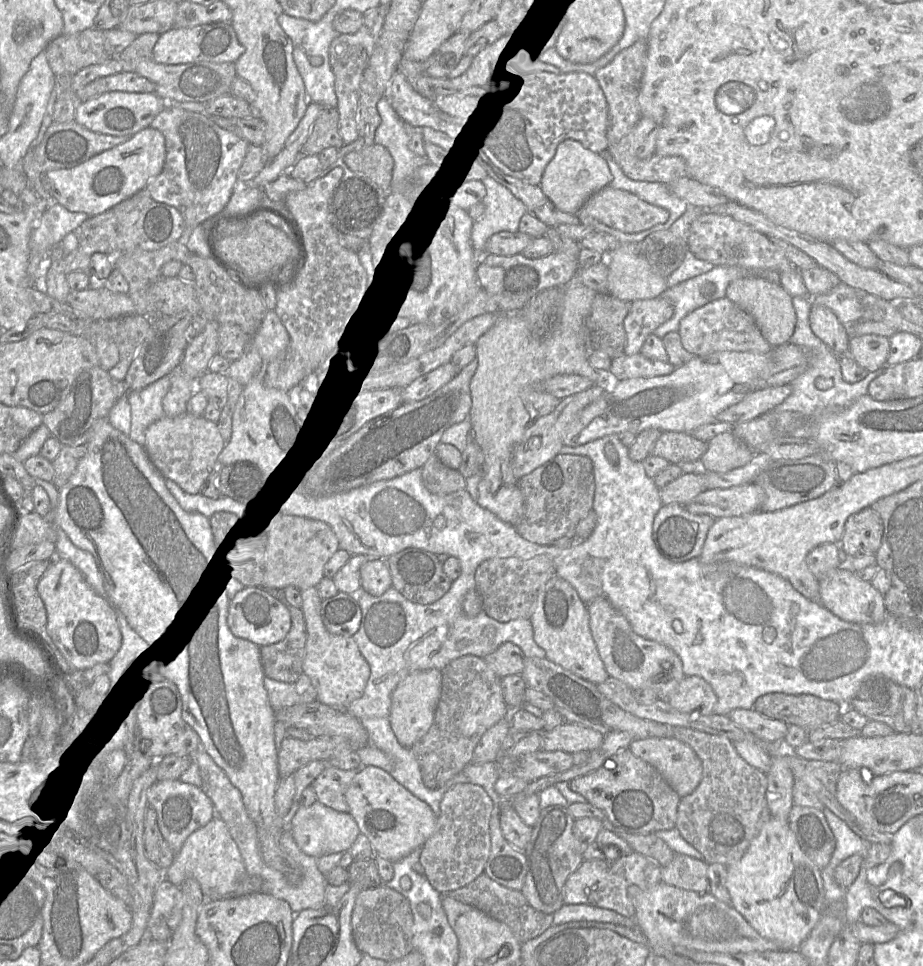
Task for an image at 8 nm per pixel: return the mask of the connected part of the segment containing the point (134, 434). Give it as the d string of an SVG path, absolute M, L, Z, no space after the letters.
M166 376L141 390L128 393L132 418L128 436L131 440L144 446L147 428L166 416L162 400L168 393L170 385L170 377Z

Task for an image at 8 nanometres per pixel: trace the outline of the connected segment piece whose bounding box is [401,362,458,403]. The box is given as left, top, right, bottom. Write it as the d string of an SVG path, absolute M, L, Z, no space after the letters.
M452 362L437 367L401 389L404 403L421 401L447 384L458 373Z

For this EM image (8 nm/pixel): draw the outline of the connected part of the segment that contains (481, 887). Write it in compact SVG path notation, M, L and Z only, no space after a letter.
M485 873L478 876L465 887L449 891L447 895L459 902L471 905L495 920L506 924L521 943L536 938L554 925L553 914L545 914L537 911L528 903L521 891L504 887L492 880Z

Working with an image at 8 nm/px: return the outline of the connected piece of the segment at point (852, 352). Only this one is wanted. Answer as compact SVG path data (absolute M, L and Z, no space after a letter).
M875 334L852 335L848 355L868 372L875 372L887 365L889 350L890 341L885 336Z

